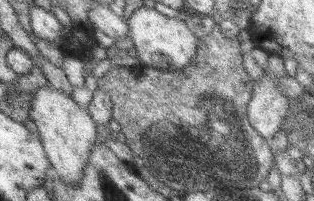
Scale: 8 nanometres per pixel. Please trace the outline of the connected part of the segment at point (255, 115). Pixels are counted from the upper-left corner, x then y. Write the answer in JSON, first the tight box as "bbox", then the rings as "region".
{"bbox":[247,54,291,141],"region":[[[270,54],[268,68],[263,71],[262,78],[253,84],[253,92],[247,105],[247,119],[250,126],[266,141],[278,133],[288,117],[291,101],[275,84],[278,78],[286,76],[283,59]]]}

